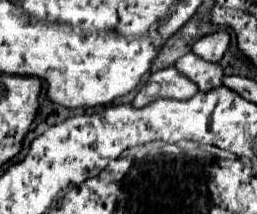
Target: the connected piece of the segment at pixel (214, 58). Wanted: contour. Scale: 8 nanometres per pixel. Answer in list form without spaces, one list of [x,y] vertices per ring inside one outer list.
[[[224,30],[210,32],[192,44],[192,54],[196,54],[198,58],[202,58],[206,62],[220,62],[228,48],[228,42],[230,42],[228,32],[224,32]]]

